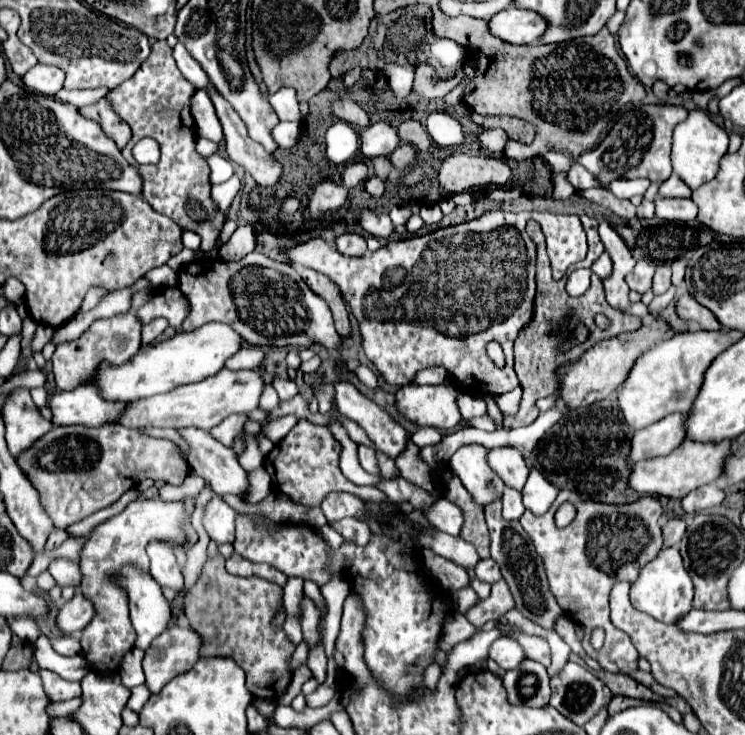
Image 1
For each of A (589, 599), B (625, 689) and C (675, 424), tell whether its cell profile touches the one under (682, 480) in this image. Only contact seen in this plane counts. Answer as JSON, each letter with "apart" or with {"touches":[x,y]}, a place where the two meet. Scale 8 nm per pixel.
{"A":{"touches":[651,496]},"B":"apart","C":{"touches":[660,456]}}

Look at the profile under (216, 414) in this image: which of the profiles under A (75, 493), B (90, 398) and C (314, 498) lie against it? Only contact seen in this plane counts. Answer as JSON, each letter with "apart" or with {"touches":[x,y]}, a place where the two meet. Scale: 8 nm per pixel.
{"A":{"touches":[127,426]},"B":{"touches":[121,413]},"C":"apart"}

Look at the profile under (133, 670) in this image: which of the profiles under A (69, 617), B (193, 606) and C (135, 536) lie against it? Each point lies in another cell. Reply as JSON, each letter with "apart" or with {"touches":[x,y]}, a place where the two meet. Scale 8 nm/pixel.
{"A":"apart","B":"apart","C":{"touches":[124,657]}}

